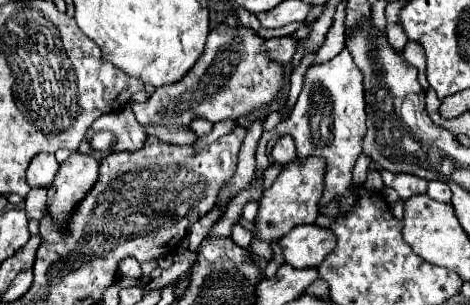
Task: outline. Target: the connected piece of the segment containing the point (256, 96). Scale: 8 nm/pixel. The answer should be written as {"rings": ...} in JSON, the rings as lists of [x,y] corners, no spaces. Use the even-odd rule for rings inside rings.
{"rings":[[[218,24],[204,46],[202,56],[198,58],[194,70],[186,74],[180,82],[172,86],[158,88],[154,94],[144,104],[132,104],[132,110],[136,112],[136,118],[142,126],[188,126],[196,118],[206,118],[210,122],[222,122],[222,120],[238,120],[248,114],[258,114],[260,108],[270,106],[278,92],[282,90],[284,82],[284,66],[278,66],[278,62],[270,62],[266,58],[266,38],[262,38],[256,30],[248,26],[228,26],[228,24]]]}

